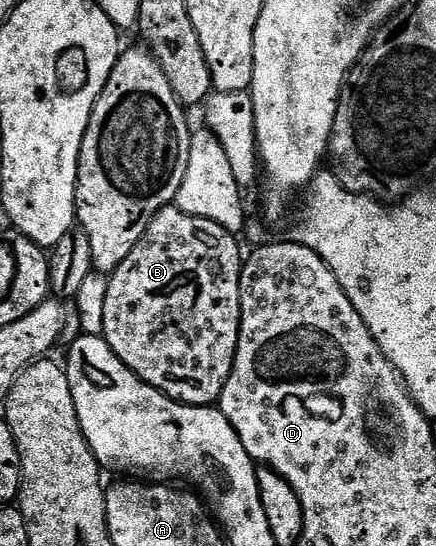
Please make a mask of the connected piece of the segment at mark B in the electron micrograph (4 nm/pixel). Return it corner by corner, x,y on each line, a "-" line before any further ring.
168,205
159,210
153,222
149,225
143,240
121,261
121,265
108,278
108,295
105,297
103,340
111,346
113,353
124,365
139,378
142,383
156,387
160,393
174,399
176,403
186,403
189,407
209,407
218,404
221,393
231,376
235,364
235,354
239,344
239,322
241,321
241,293
239,278
243,272
244,256
239,256
239,243
234,234
226,231
208,219
190,215
181,210
178,205

